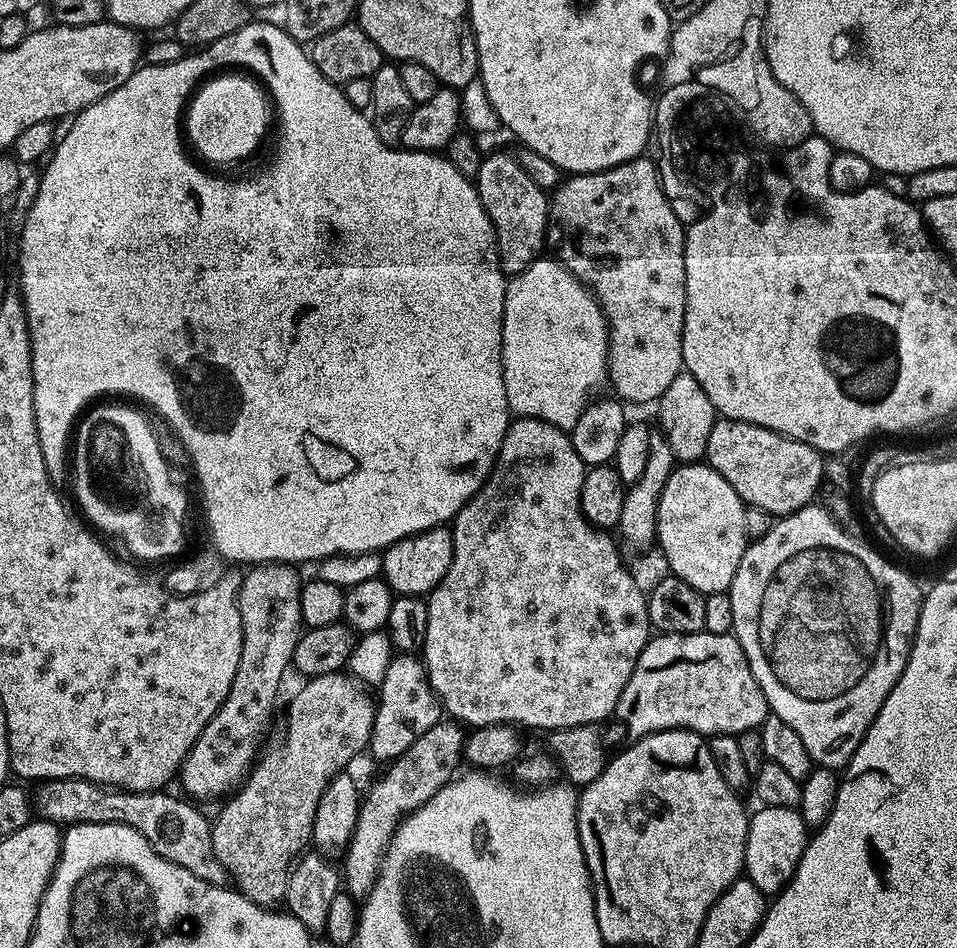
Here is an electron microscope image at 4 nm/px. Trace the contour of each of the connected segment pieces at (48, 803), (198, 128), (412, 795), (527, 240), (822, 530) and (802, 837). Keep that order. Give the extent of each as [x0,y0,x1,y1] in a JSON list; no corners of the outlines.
[[34,780,229,888],[178,72,282,183],[342,718,465,899],[474,152,550,277],[730,506,922,770],[744,806,810,894]]

